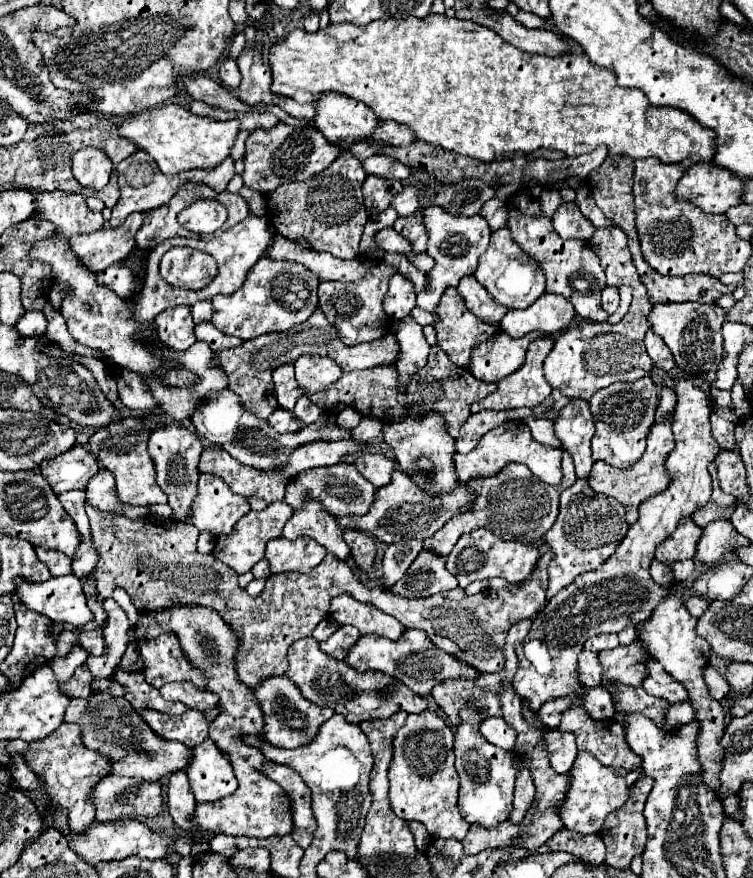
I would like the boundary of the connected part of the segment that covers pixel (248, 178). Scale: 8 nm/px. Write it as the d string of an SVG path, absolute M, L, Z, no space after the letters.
M278 123L276 127L264 131L256 129L246 139L246 153L244 153L244 185L250 189L256 189L260 193L270 193L278 185L286 181L308 181L320 171L324 171L336 157L340 155L340 149L330 145L318 129L310 125L292 127L286 123Z

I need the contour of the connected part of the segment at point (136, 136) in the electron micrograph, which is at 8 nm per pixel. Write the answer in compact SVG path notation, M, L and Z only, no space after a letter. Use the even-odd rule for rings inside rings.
M164 103L154 109L142 111L138 115L130 115L124 119L118 129L126 139L134 141L138 149L146 149L146 153L158 163L164 175L174 175L190 169L214 169L226 157L230 157L230 149L240 133L240 121L214 121L206 117L198 117L176 103Z

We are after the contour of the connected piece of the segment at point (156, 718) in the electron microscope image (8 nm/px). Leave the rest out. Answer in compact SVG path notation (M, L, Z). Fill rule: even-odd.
M188 709L182 715L166 715L158 711L142 713L142 719L150 725L150 729L166 739L166 741L180 741L188 749L198 747L208 737L208 721L200 711Z

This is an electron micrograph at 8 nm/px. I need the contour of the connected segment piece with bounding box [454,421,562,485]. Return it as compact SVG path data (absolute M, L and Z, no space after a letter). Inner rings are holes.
M508 421L508 423L492 429L490 433L486 433L482 437L482 441L478 443L478 447L474 451L470 451L468 455L456 453L454 465L456 465L456 475L462 483L468 479L474 479L474 477L492 477L494 473L500 473L508 463L522 463L544 483L556 485L562 479L560 459L562 459L562 449L554 449L554 447L536 443L530 435L530 429L522 421Z

